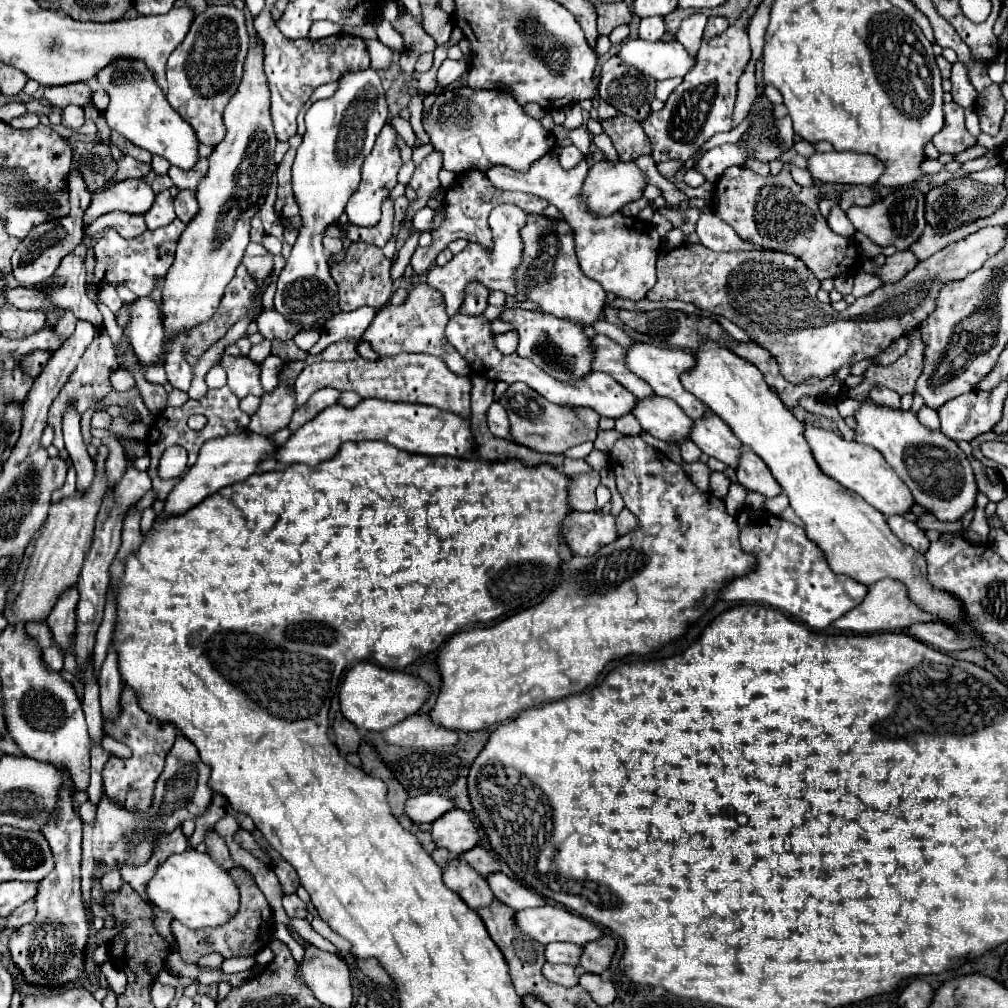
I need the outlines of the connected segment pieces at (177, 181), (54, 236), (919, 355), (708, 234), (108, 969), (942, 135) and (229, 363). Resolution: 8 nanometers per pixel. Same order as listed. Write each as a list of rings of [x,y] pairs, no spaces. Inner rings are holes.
[[[200,158],[200,160],[194,164],[194,168],[190,168],[190,170],[182,170],[182,168],[170,166],[168,176],[172,178],[172,182],[174,182],[176,188],[196,190],[198,178],[202,178],[202,174],[206,174],[206,168],[208,168],[208,160],[206,160],[206,158]]]
[[[76,168],[70,174],[68,194],[72,198],[70,200],[70,206],[72,206],[70,216],[34,226],[34,230],[30,230],[30,234],[20,242],[20,246],[12,254],[12,274],[20,286],[36,286],[40,282],[46,282],[56,272],[60,260],[66,254],[70,254],[70,250],[74,250],[74,246],[78,246],[82,242],[82,238],[84,238],[82,210],[86,210],[86,206],[90,202],[90,190],[86,186],[86,180],[80,176],[80,170],[76,170]]]
[[[914,330],[906,354],[902,354],[890,366],[870,366],[866,370],[864,388],[868,390],[872,386],[886,386],[898,394],[914,392],[914,382],[922,372],[924,352],[926,352],[926,344],[920,340],[918,332]]]
[[[704,212],[696,224],[696,234],[700,238],[700,244],[704,244],[710,250],[748,250],[748,248],[758,248],[752,246],[744,240],[738,238],[738,234],[726,224],[722,222],[714,212]]]
[[[112,962],[100,964],[100,972],[102,972],[102,974],[106,976],[106,980],[110,982],[110,988],[112,988],[116,994],[122,994],[124,986],[126,986],[126,974],[122,974],[120,970],[116,970]]]
[[[956,102],[944,104],[944,128],[932,138],[938,152],[956,154],[976,144],[976,138],[964,126],[964,110],[956,110]]]
[[[224,354],[218,364],[224,366],[226,376],[228,376],[228,386],[238,398],[244,398],[248,394],[254,394],[254,396],[262,394],[260,368],[250,358]]]

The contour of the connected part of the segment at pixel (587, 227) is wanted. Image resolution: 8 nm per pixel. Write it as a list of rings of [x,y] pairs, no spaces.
[[[550,152],[542,156],[528,172],[514,172],[506,166],[492,166],[484,174],[492,186],[500,190],[520,190],[534,196],[546,198],[554,204],[566,220],[574,226],[576,232],[576,254],[580,268],[588,278],[594,278],[602,284],[606,292],[614,292],[618,298],[628,298],[632,302],[642,300],[648,290],[656,284],[656,256],[662,246],[662,238],[650,222],[642,222],[622,212],[614,212],[608,218],[598,218],[586,210],[580,202],[580,186],[586,180],[588,164],[582,160],[570,170],[564,170],[558,162],[558,154]]]

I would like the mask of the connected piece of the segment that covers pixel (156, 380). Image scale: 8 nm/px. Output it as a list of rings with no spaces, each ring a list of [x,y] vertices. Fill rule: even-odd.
[[[158,364],[158,366],[148,366],[144,368],[144,376],[148,382],[152,384],[168,384],[168,378],[166,378],[166,372],[164,372],[164,366]]]

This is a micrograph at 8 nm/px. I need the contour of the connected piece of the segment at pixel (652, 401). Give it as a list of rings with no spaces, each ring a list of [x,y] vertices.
[[[664,396],[638,398],[632,414],[640,422],[642,430],[650,432],[660,440],[670,440],[680,444],[682,440],[688,438],[692,418],[688,418],[682,412],[682,408],[678,408],[676,402],[672,402],[670,398]]]

